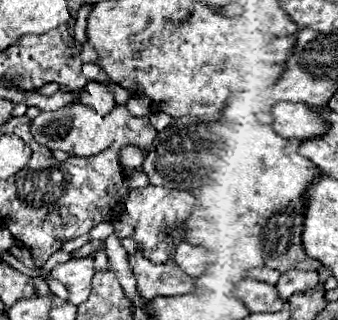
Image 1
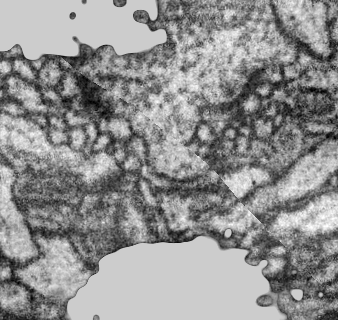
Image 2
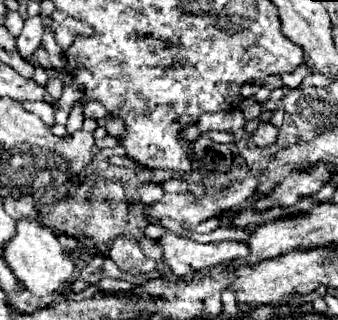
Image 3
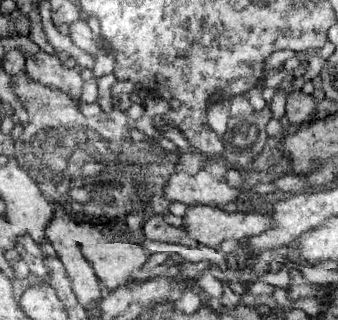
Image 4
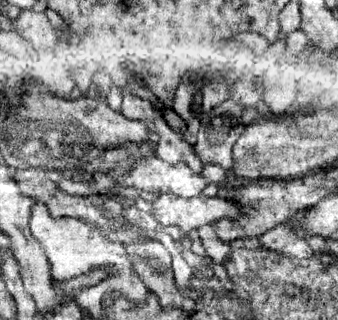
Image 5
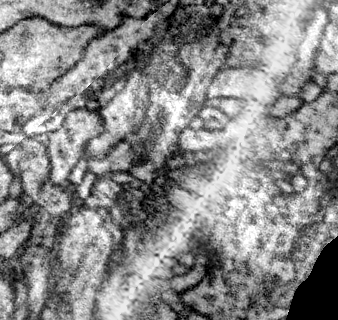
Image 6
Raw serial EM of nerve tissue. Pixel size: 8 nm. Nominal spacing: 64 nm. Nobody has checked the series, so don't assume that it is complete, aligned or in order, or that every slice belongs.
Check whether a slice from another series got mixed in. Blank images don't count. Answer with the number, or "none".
1

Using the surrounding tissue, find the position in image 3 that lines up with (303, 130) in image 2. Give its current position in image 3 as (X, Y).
(301, 139)

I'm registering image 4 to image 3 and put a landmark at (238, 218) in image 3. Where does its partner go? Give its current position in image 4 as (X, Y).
(270, 191)

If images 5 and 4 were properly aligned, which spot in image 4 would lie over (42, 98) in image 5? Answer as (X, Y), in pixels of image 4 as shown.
(65, 113)

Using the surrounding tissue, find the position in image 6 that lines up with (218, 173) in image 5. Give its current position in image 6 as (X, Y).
(86, 190)

